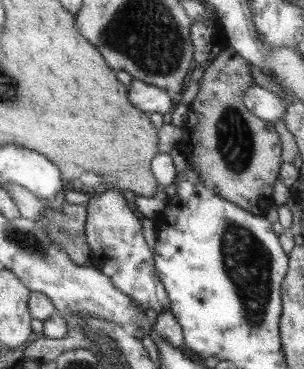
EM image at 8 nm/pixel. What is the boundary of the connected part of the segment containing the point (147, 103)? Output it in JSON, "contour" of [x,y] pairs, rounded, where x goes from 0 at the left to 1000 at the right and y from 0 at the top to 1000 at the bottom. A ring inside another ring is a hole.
{"contour":[[[438,211],[421,233],[424,274],[457,298],[490,306],[549,309],[576,290],[569,260],[546,244],[477,228],[477,222]]]}

